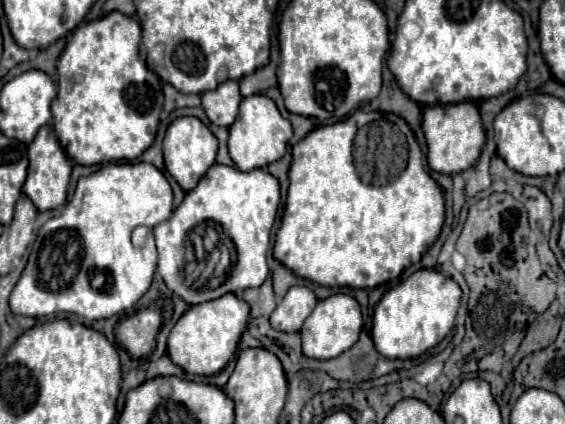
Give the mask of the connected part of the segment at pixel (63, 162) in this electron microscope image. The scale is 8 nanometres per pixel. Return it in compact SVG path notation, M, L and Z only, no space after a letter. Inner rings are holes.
M44 125L34 141L28 145L28 177L26 183L22 187L22 191L32 199L32 203L36 205L38 211L48 211L48 209L56 209L60 205L66 203L66 195L68 195L68 183L70 183L70 173L72 173L72 163L66 157L64 149L58 143L58 137L54 133L54 129L50 125Z

